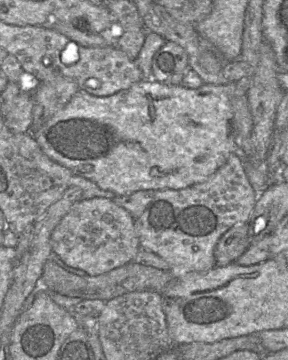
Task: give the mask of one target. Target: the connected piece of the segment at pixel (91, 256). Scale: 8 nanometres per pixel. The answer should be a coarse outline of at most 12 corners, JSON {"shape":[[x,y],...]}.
{"shape":[[107,198],[74,204],[53,230],[89,276],[134,261],[135,219]]}

